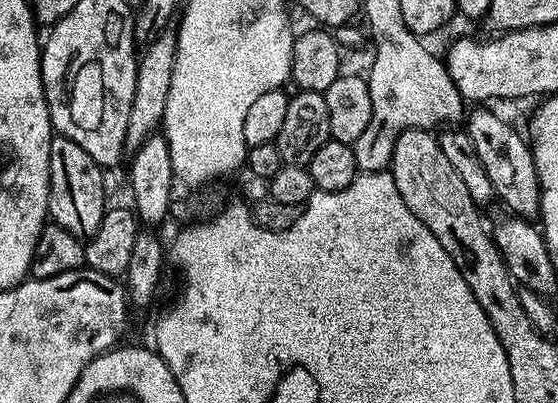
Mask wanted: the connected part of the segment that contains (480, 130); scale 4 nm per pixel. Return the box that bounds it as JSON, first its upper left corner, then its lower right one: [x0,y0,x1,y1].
[464,106,540,218]

